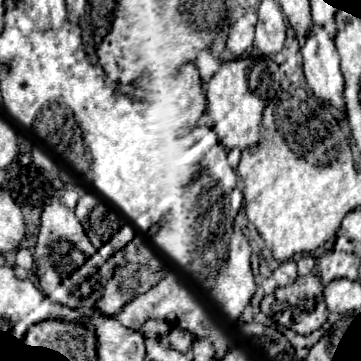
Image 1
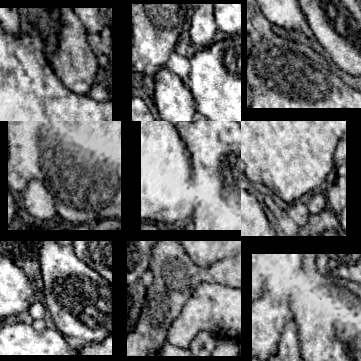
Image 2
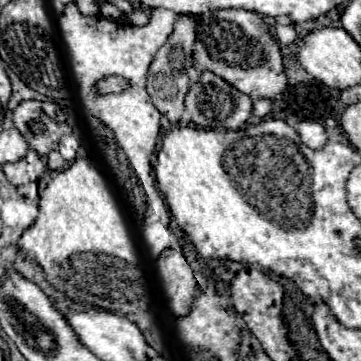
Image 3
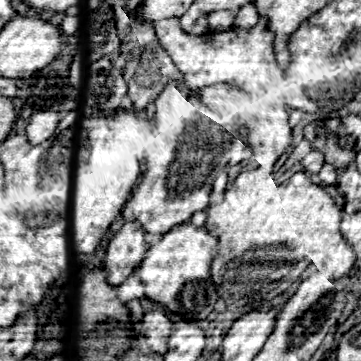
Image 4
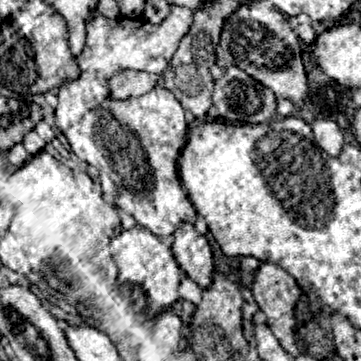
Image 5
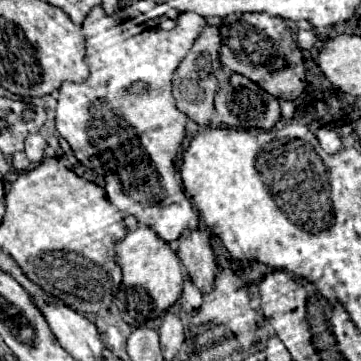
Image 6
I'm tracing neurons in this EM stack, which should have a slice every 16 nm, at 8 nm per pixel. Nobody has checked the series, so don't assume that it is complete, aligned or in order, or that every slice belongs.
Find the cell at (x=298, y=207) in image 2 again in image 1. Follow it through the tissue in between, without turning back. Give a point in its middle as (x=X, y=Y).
(x=285, y=273)

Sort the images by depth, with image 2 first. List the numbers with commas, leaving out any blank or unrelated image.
2, 5, 4, 1, 3, 6

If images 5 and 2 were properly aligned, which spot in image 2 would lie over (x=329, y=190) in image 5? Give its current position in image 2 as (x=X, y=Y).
(x=44, y=146)

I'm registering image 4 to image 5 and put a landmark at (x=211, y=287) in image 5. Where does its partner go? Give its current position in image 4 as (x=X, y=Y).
(x=107, y=285)

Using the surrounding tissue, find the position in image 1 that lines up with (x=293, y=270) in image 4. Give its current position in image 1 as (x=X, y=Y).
(x=338, y=145)

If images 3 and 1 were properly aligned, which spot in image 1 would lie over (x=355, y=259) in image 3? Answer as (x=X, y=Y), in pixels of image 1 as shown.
(x=20, y=53)

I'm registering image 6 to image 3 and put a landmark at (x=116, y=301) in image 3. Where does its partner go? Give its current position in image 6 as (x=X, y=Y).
(x=82, y=301)

